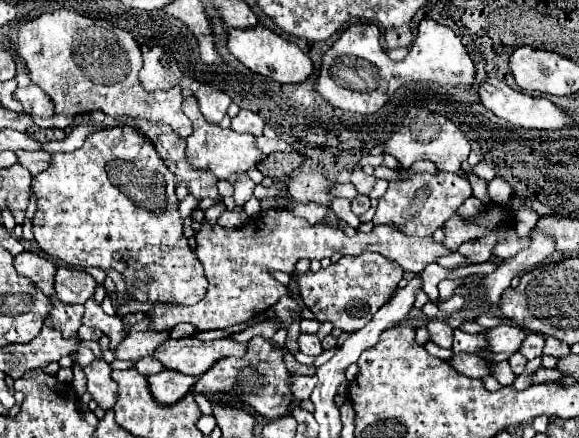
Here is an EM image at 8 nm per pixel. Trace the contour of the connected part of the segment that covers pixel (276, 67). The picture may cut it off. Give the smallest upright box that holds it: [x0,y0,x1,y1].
[227,26,315,84]

